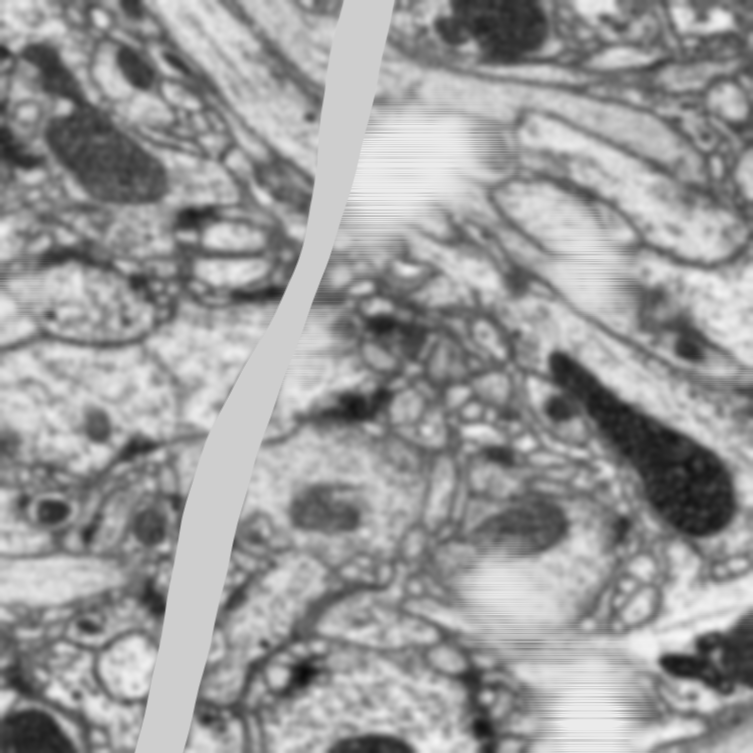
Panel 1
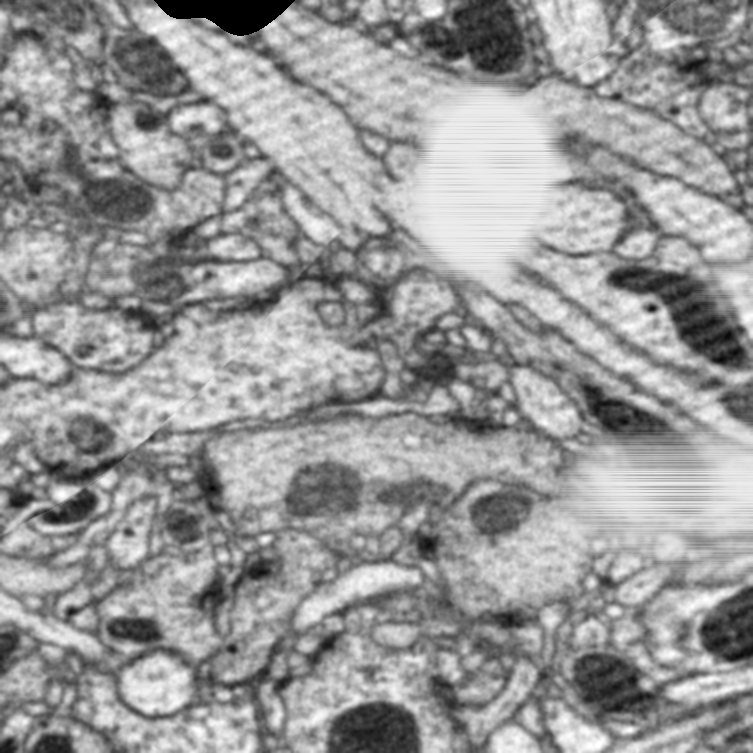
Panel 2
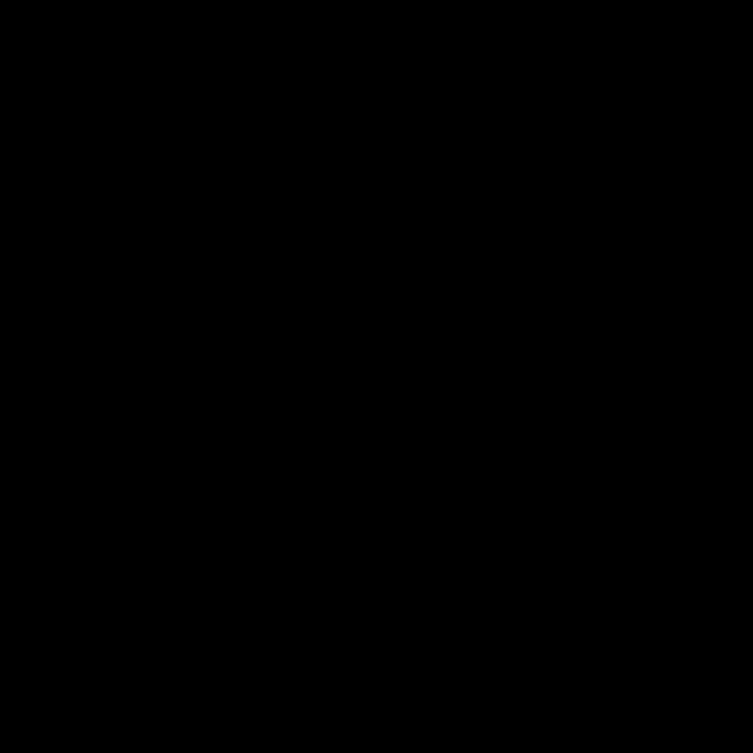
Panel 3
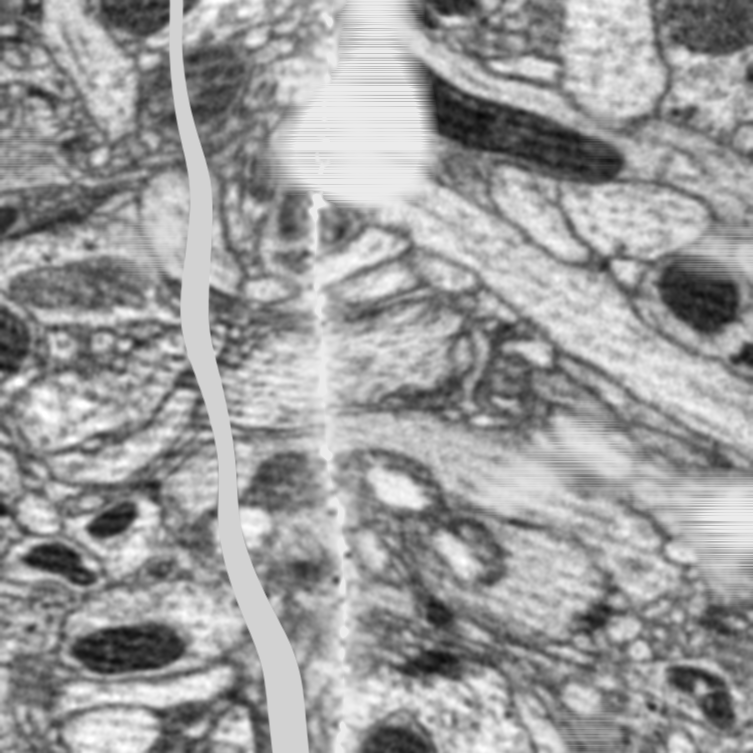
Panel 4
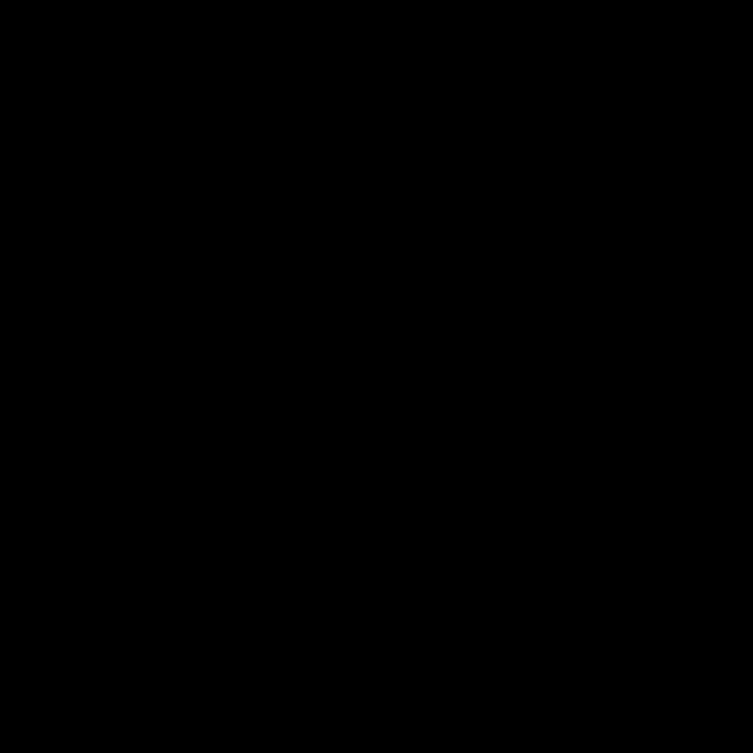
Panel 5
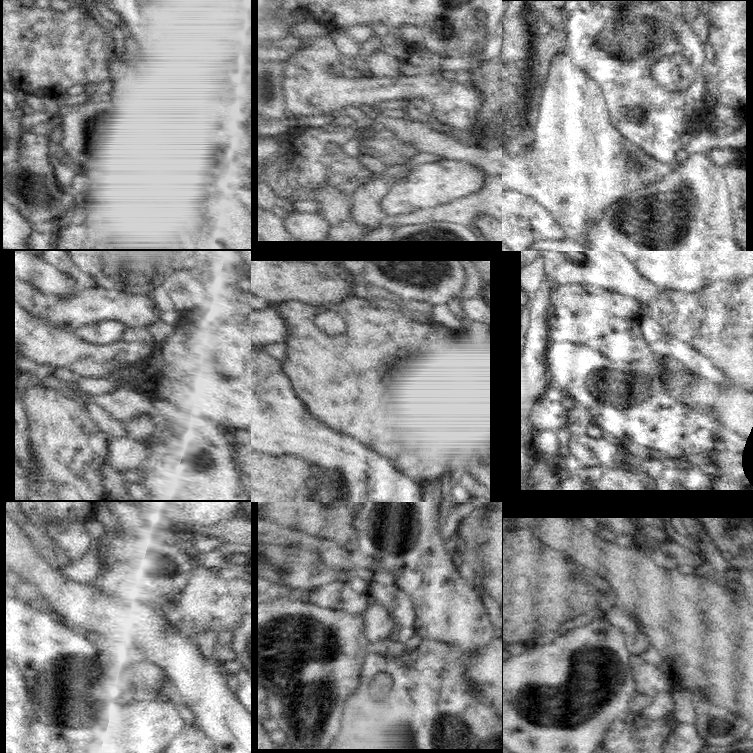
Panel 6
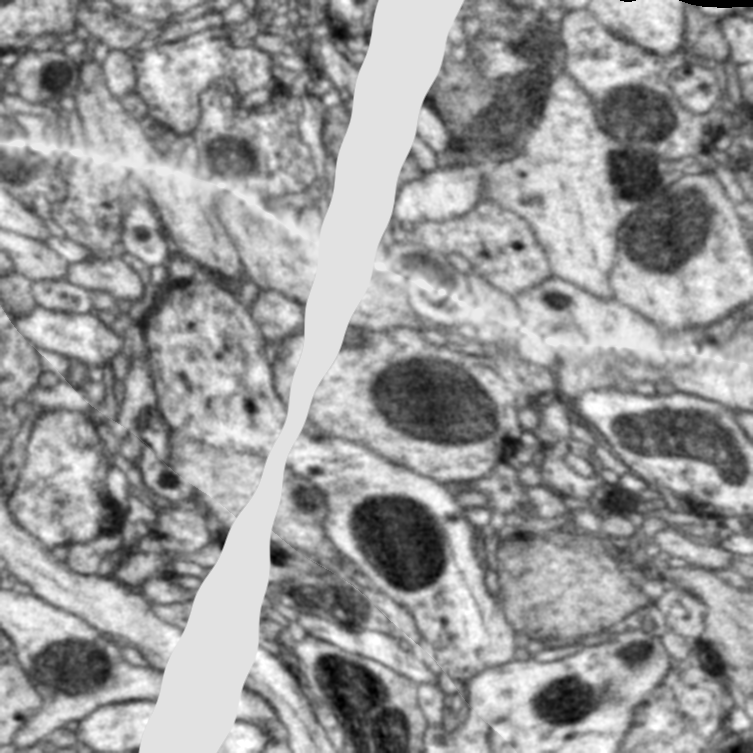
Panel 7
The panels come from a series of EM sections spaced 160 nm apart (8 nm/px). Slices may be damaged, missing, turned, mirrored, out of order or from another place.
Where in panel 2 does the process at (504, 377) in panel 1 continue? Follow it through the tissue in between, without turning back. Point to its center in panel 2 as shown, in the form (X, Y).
(485, 376)

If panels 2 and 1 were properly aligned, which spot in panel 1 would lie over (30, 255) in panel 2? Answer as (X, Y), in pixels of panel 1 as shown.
(30, 223)

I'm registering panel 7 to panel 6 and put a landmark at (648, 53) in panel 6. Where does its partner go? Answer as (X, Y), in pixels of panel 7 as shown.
(671, 60)

